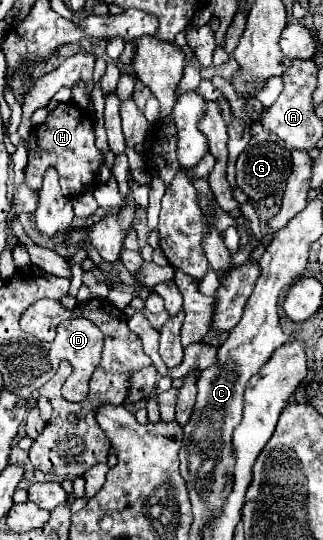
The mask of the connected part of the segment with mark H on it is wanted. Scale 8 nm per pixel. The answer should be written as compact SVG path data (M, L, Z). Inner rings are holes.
M60 103L52 114L48 114L46 122L32 128L30 146L28 146L28 166L26 166L26 182L40 190L42 178L48 166L54 166L60 176L62 194L72 198L80 194L84 188L94 186L98 168L102 164L102 154L94 146L94 124L86 120L86 112L74 103Z

